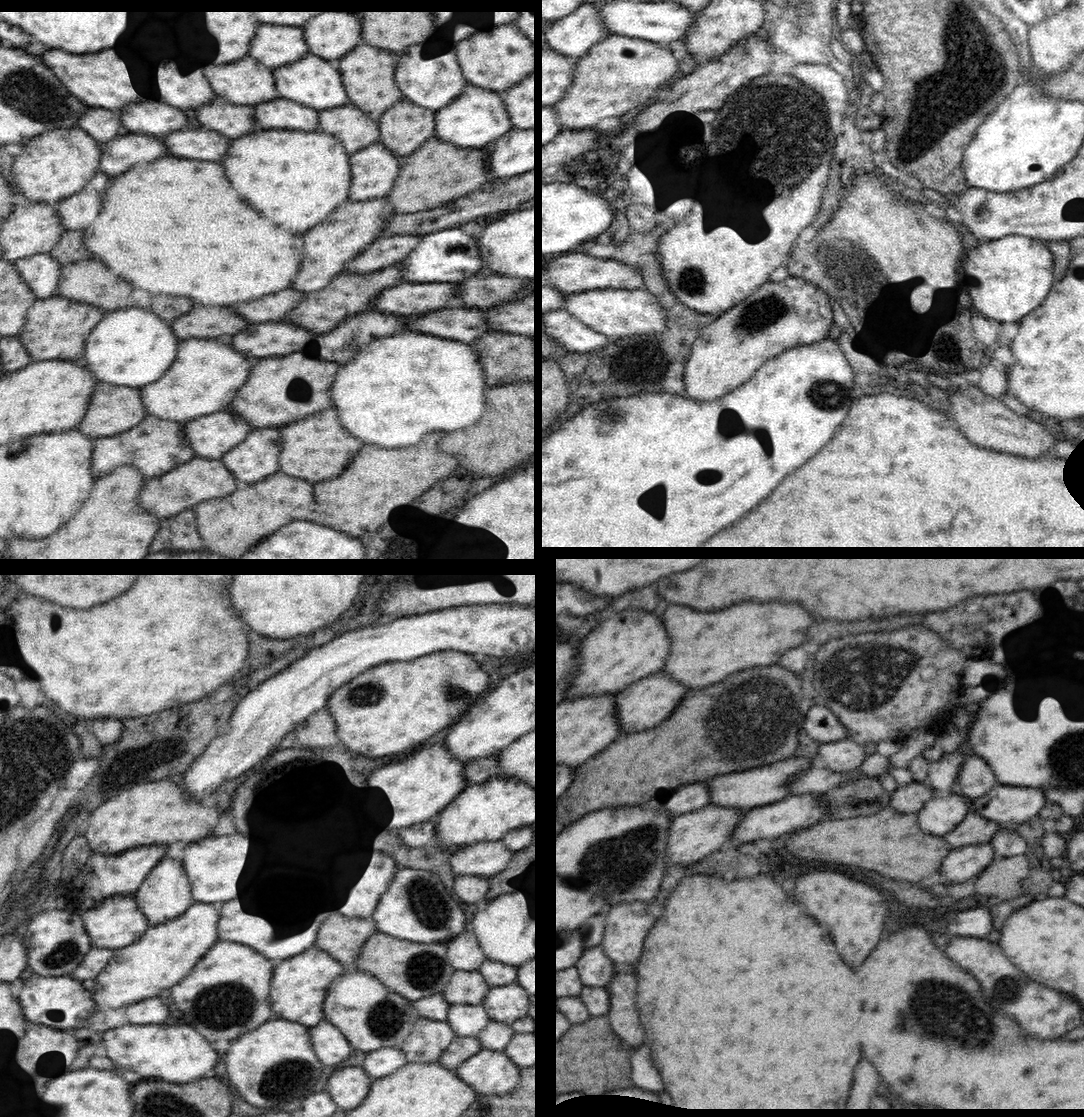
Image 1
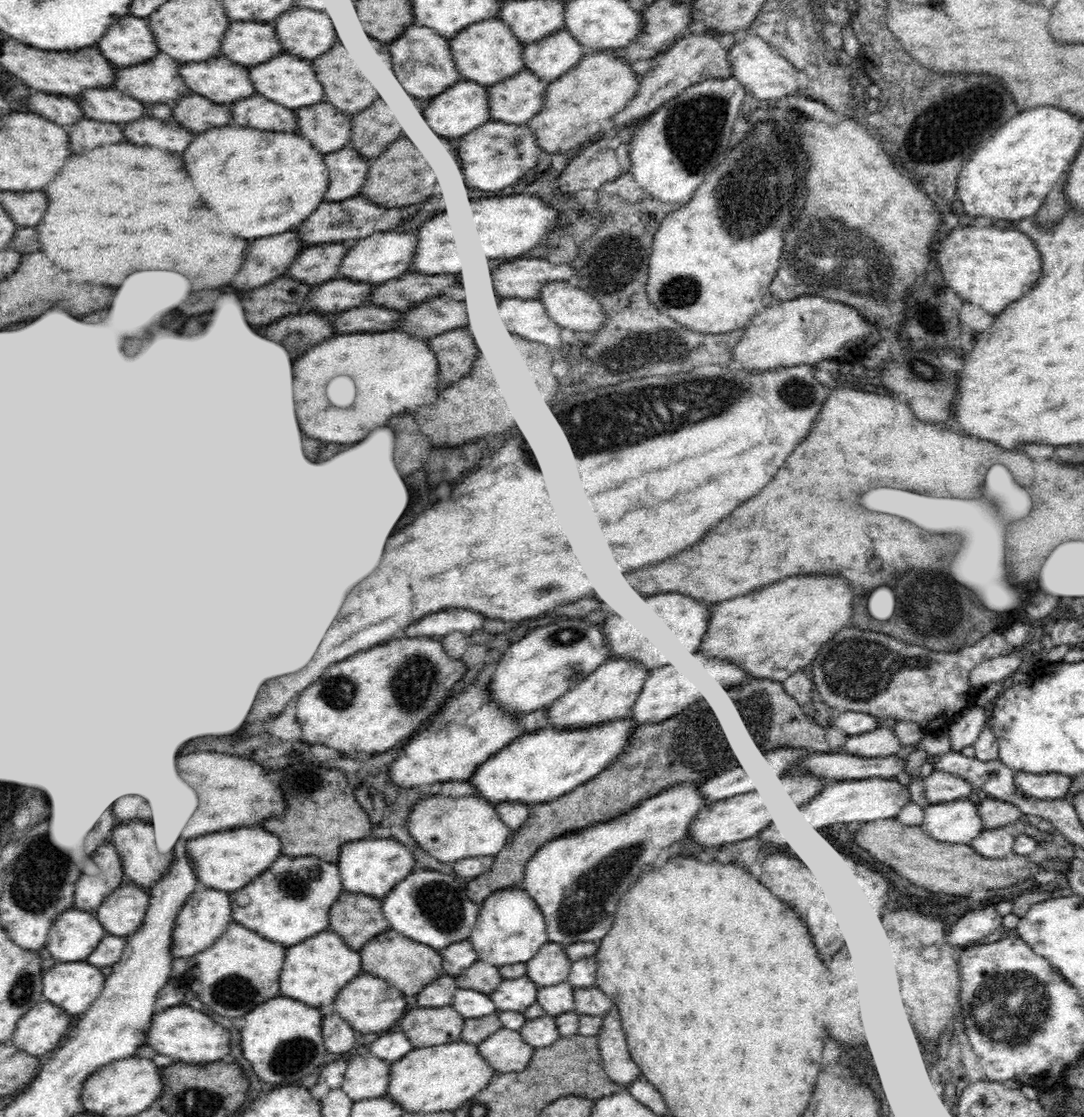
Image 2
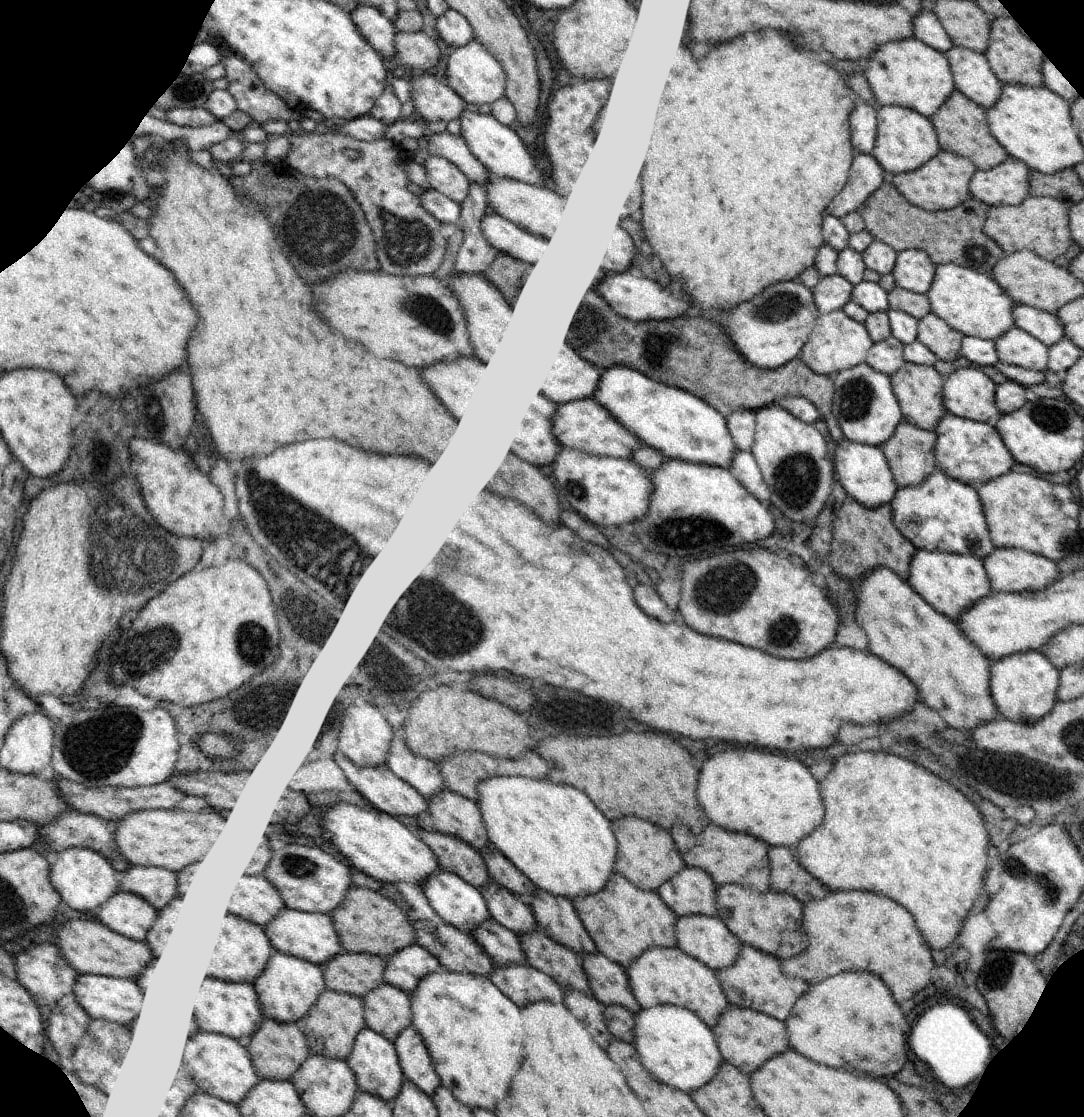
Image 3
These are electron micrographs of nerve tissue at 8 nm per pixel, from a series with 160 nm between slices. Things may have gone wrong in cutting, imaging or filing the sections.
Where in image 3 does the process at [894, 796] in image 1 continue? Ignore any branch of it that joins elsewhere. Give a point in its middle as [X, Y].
[434, 97]

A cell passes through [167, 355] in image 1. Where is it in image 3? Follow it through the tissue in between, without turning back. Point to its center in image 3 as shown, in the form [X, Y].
[676, 1045]

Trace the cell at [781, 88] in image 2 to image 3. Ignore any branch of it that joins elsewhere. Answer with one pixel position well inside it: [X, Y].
[26, 749]

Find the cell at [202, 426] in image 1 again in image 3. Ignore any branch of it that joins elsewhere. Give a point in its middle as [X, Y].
[708, 939]

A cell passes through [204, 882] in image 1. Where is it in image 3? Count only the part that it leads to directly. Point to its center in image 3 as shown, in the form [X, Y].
[950, 584]

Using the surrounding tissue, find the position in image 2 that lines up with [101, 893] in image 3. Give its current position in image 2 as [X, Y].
[561, 22]

